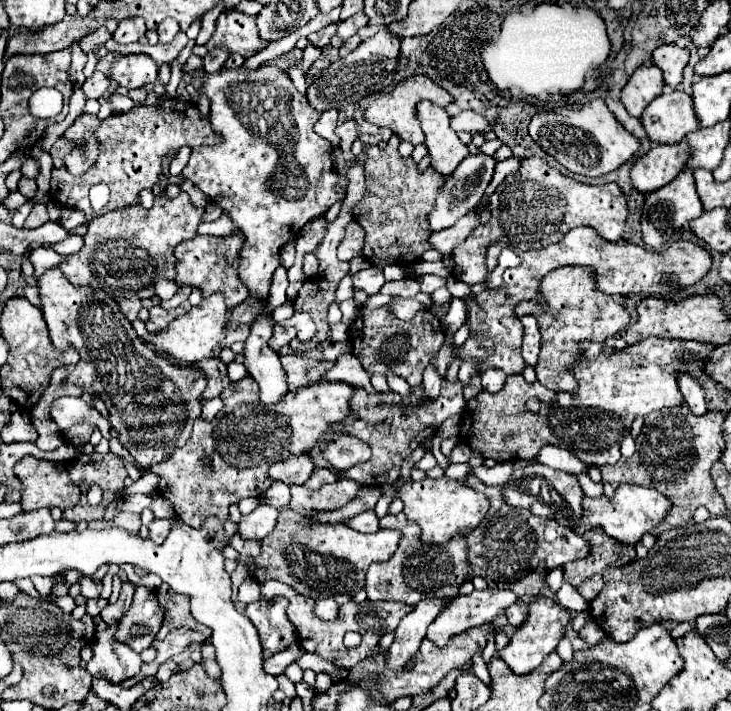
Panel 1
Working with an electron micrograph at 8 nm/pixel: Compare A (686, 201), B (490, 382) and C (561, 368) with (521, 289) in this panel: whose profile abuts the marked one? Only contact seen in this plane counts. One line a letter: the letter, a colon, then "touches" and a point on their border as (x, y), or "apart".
A: touches (666, 245)
B: touches (492, 367)
C: touches (579, 265)

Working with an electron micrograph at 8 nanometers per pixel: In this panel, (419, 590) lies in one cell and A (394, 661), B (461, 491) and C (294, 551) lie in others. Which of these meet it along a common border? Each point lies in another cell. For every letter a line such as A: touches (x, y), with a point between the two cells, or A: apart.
A: touches (431, 599)
B: touches (421, 536)
C: touches (389, 558)

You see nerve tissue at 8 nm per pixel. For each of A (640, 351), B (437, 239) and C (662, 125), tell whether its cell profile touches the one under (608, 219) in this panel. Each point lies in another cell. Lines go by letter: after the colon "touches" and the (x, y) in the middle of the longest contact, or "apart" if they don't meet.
A: apart
B: touches (462, 241)
C: apart

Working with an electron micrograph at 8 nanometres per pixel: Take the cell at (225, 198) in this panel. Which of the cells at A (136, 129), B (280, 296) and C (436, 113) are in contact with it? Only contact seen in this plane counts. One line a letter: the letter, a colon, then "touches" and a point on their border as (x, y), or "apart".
A: touches (212, 130)
B: touches (271, 282)
C: apart

